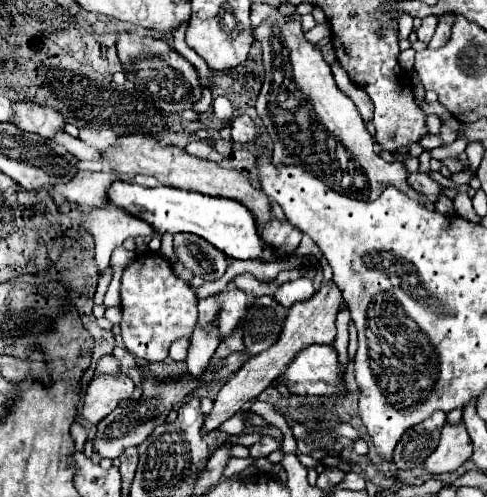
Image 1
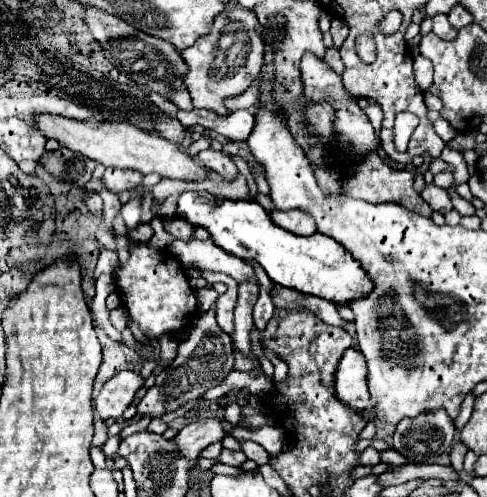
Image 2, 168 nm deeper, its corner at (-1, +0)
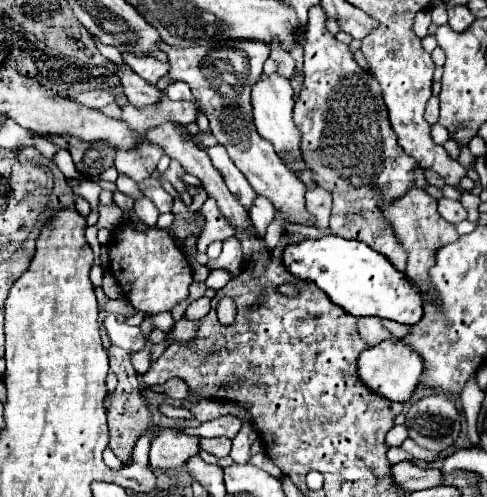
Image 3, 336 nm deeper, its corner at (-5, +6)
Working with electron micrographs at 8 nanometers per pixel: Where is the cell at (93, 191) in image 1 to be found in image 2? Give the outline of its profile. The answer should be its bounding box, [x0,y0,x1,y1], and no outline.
[102,169,142,195]

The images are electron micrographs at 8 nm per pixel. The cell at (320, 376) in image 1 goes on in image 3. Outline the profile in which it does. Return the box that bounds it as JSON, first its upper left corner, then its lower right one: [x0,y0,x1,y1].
[358,341,424,403]

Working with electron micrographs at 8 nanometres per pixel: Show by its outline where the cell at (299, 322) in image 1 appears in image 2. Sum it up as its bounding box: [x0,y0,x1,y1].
[176,417,224,461]

